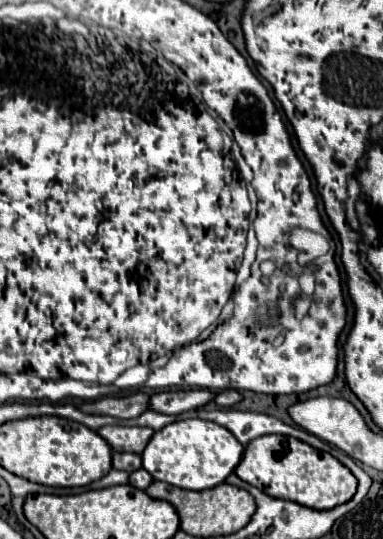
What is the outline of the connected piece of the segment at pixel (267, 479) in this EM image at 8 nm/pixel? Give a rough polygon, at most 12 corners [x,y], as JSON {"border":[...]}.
{"border":[[289,436],[249,442],[235,474],[331,510],[357,492],[337,458]]}

